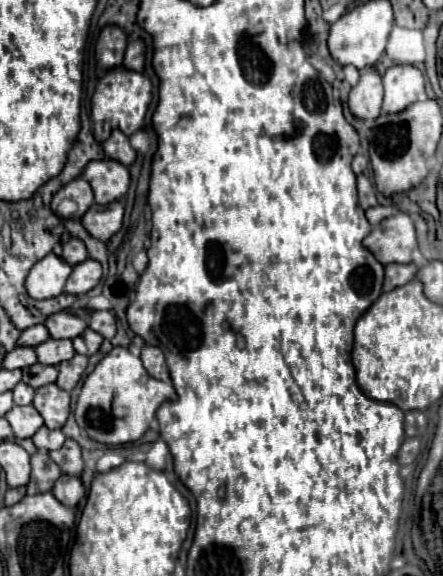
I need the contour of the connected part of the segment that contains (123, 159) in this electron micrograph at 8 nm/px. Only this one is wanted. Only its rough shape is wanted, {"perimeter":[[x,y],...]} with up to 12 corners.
{"perimeter":[[120,129],[102,143],[106,157],[130,165],[136,151]]}

